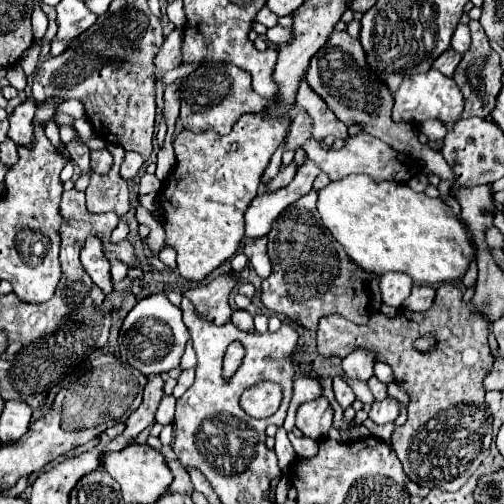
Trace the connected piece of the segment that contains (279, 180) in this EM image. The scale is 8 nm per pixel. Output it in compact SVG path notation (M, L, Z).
M291 163L289 167L281 167L279 175L269 183L269 191L277 191L277 189L285 187L287 183L291 183L293 175L295 175L295 163Z

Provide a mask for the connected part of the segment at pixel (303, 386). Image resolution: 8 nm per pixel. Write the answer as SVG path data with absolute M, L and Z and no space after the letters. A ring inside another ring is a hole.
M299 377L295 379L293 383L293 399L291 399L291 405L289 405L289 413L287 413L287 419L283 423L283 427L287 431L293 429L295 425L295 411L301 403L305 401L311 401L311 399L317 399L321 397L321 381L317 381L315 377Z

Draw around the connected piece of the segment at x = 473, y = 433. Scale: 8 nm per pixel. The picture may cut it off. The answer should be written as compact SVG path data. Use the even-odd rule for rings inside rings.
M445 281L445 285L437 285L437 297L433 301L433 307L423 313L415 313L409 309L399 309L395 317L387 317L385 313L373 313L369 317L367 325L353 325L351 321L345 321L345 317L329 315L319 321L317 327L317 353L323 357L337 355L347 357L353 349L369 349L375 353L379 361L385 361L391 365L395 373L395 383L409 395L407 405L407 421L405 425L397 427L391 435L391 445L403 463L403 469L407 477L429 489L443 489L443 491L459 491L467 479L473 475L473 471L481 465L485 459L491 437L493 437L493 417L489 411L489 405L485 403L485 387L483 379L493 369L493 357L489 351L489 333L491 325L485 321L485 317L477 317L473 309L469 309L471 301L463 301L463 291ZM431 335L435 339L433 349L419 351L415 349L415 341Z

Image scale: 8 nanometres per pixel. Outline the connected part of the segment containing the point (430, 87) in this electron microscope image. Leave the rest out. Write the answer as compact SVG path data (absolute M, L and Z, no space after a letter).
M431 69L423 75L407 75L395 93L395 107L393 107L393 121L395 123L411 123L419 127L427 119L437 119L441 123L455 123L461 119L465 101L461 97L461 89L457 89L457 83L451 77L445 77L443 73L437 73L437 69Z

